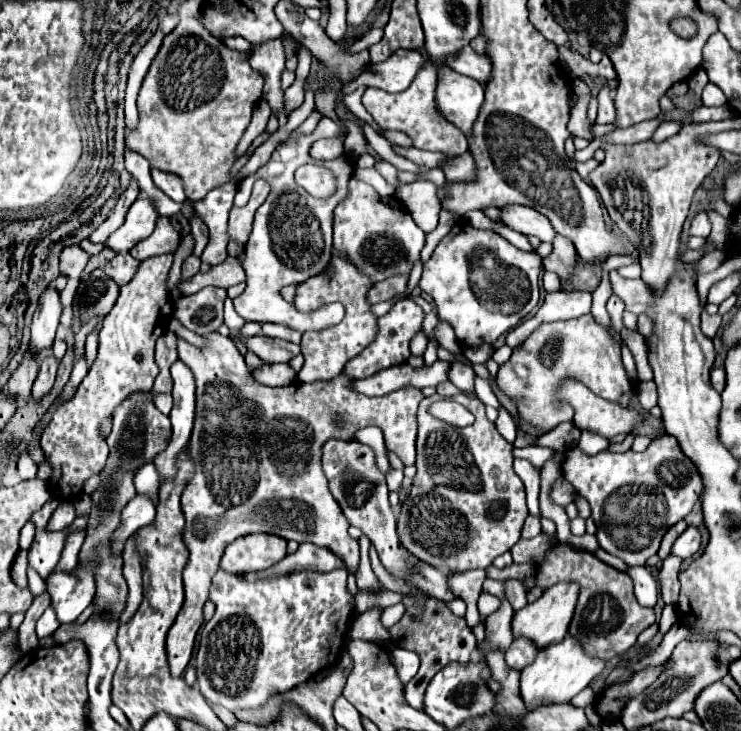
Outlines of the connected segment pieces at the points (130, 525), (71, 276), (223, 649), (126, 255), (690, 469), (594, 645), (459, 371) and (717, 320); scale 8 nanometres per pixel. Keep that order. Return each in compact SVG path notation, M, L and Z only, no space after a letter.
M134 496L130 500L130 504L126 504L126 508L122 510L122 520L118 526L118 532L114 534L114 552L118 552L118 556L124 552L124 544L130 538L130 532L136 532L138 528L152 524L156 516L156 506L152 502L152 498L148 496Z
M80 246L64 248L60 254L60 274L68 280L80 280L88 258L90 256L84 250L80 250Z
M220 568L210 588L210 600L216 604L216 614L212 620L204 622L200 630L202 638L196 654L198 686L204 698L210 704L228 708L230 712L240 708L254 710L262 708L268 698L284 694L310 680L316 672L334 668L346 648L348 630L354 616L354 598L346 588L346 578L346 570L332 570L328 574L290 572L250 582L244 578L244 574L232 574Z
M120 252L120 254L116 254L116 256L104 266L104 272L122 286L122 284L126 284L126 282L132 280L138 264L140 264L140 262L138 262L136 258L132 258L130 252Z
M670 434L656 436L644 452L628 450L624 454L612 454L604 450L596 456L586 456L570 448L562 472L576 492L590 502L600 548L628 566L644 566L658 552L662 536L692 512L704 488L696 464Z
M556 544L554 550L546 554L546 560L536 568L536 584L544 588L554 586L556 582L580 584L578 608L570 622L568 634L584 644L588 656L598 656L602 660L622 656L636 644L640 632L656 622L654 610L636 602L630 576L604 564L586 550L578 550L568 544Z
M452 362L452 368L448 372L450 382L464 390L464 392L472 392L474 390L474 380L476 380L476 372L472 368L470 362Z
M706 310L702 312L702 332L704 332L708 338L714 338L714 336L716 336L720 324L722 324L722 316L720 316L720 314L712 314L712 316L710 316Z

